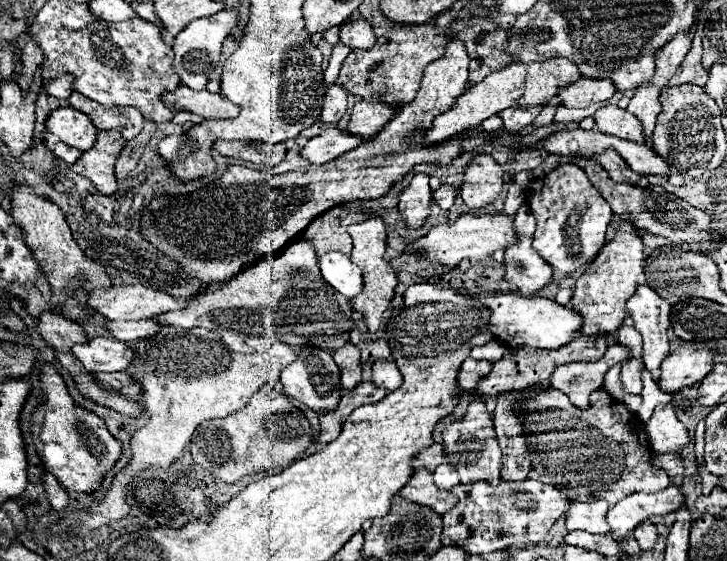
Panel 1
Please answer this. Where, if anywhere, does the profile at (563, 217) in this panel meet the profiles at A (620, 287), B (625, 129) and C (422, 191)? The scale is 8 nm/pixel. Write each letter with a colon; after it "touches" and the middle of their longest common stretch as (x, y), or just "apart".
A: touches (599, 252)
B: apart
C: apart

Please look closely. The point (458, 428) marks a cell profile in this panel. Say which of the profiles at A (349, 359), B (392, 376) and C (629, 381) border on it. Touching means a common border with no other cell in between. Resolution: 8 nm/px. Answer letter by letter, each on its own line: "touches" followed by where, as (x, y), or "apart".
A: apart
B: apart
C: apart

